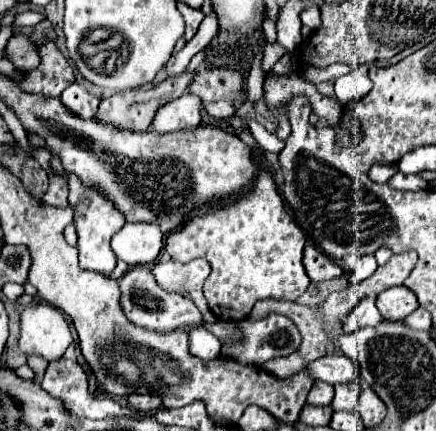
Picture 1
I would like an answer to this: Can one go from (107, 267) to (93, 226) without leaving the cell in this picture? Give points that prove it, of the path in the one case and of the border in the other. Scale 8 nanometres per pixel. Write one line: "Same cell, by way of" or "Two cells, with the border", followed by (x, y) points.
Same cell, by way of (91, 246)

